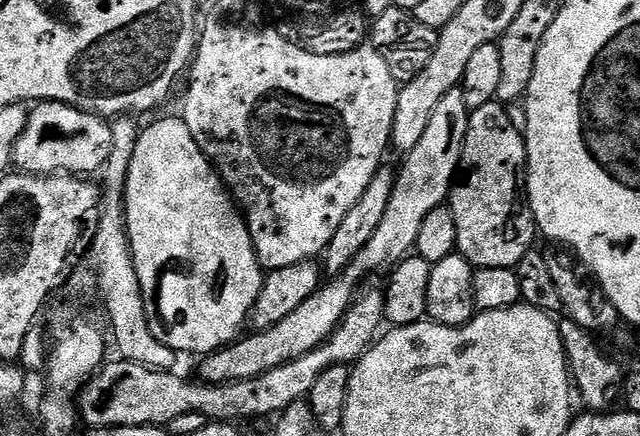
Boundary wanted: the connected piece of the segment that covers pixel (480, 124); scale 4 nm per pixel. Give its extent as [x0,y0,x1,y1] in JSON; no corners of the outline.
[449,102,537,270]

